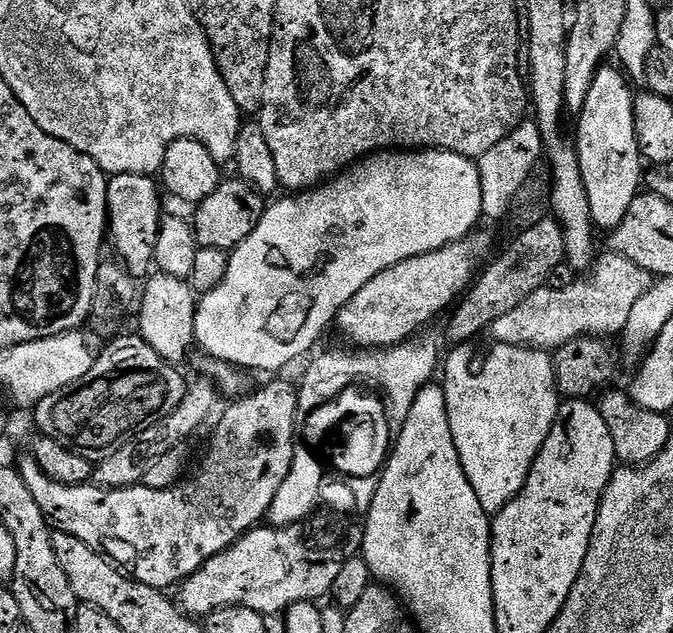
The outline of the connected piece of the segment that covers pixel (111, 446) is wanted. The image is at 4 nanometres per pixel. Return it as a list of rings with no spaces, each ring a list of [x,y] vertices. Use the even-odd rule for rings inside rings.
[[[139,334],[119,336],[115,337],[117,340],[113,342],[112,348],[93,359],[92,369],[86,378],[78,378],[78,382],[50,394],[34,409],[36,424],[40,427],[37,429],[42,430],[43,435],[54,438],[54,442],[62,442],[62,446],[93,462],[110,458],[110,454],[122,450],[128,441],[136,439],[141,432],[150,430],[154,422],[162,422],[162,418],[174,414],[174,410],[178,410],[184,400],[186,391],[186,380],[176,373],[179,371],[158,354],[154,354],[152,347]]]

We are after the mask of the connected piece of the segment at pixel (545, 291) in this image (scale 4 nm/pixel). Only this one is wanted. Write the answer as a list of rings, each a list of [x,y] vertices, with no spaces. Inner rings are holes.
[[[605,251],[597,255],[590,271],[581,275],[566,290],[554,290],[547,286],[534,290],[526,302],[522,302],[510,314],[502,314],[490,329],[496,344],[509,344],[519,348],[555,350],[582,336],[609,338],[623,333],[628,327],[630,310],[634,302],[642,298],[652,287],[651,272],[642,272],[630,258],[622,258],[616,252]]]

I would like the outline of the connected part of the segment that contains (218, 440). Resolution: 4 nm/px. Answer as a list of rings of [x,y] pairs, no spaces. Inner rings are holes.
[[[280,378],[269,379],[272,381],[265,388],[252,393],[249,391],[243,398],[237,399],[233,403],[237,404],[226,409],[220,421],[219,419],[215,421],[216,429],[213,430],[212,441],[208,444],[208,453],[205,454],[200,469],[193,474],[192,480],[185,479],[170,488],[137,486],[107,489],[92,482],[66,486],[62,482],[50,479],[32,455],[24,454],[18,461],[22,482],[26,482],[30,494],[34,494],[34,502],[38,502],[38,510],[42,510],[42,514],[55,531],[74,534],[74,538],[82,538],[86,546],[107,556],[117,568],[123,570],[133,580],[146,586],[168,590],[171,584],[176,586],[187,580],[210,557],[225,552],[245,532],[251,532],[257,527],[267,517],[274,502],[274,494],[278,494],[282,482],[286,482],[286,474],[290,474],[294,450],[298,443],[296,416],[301,415],[300,397],[295,383],[276,379]],[[136,500],[168,501],[158,505],[156,513],[148,520],[147,506],[136,504]]]

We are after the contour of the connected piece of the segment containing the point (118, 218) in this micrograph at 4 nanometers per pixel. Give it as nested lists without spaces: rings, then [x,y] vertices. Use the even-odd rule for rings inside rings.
[[[118,174],[108,182],[108,218],[110,221],[110,240],[116,243],[115,255],[120,263],[128,267],[128,273],[144,278],[153,271],[156,262],[158,234],[162,223],[160,216],[159,183],[152,176],[142,174]]]

